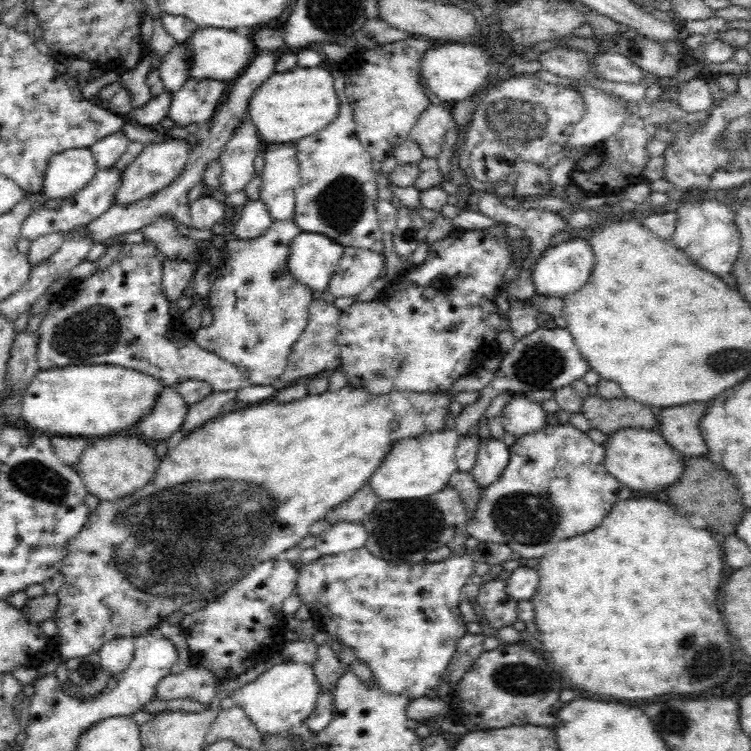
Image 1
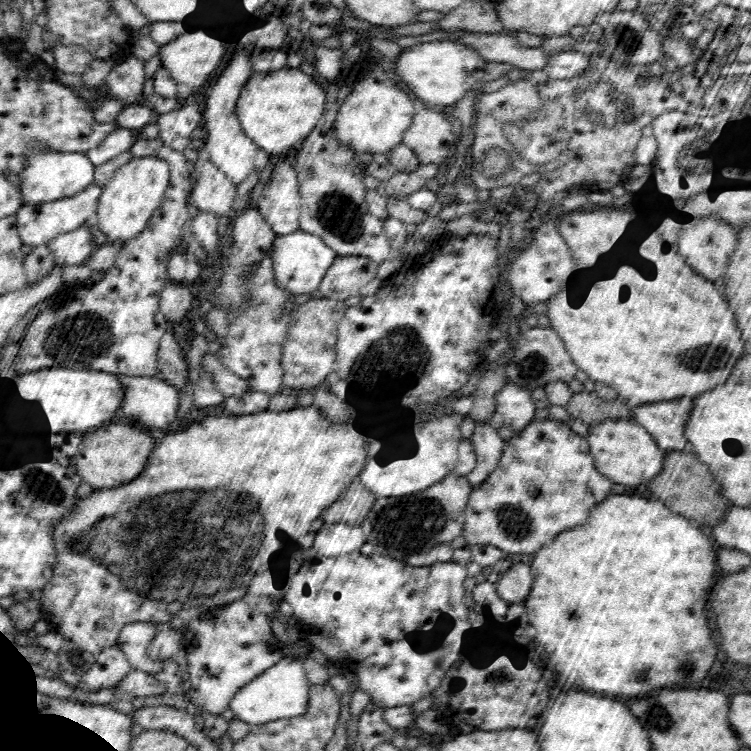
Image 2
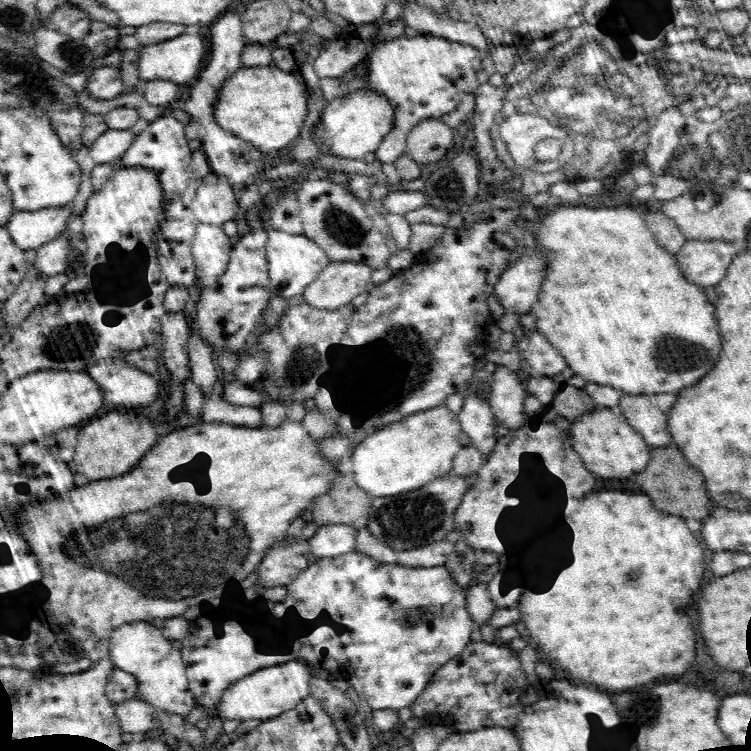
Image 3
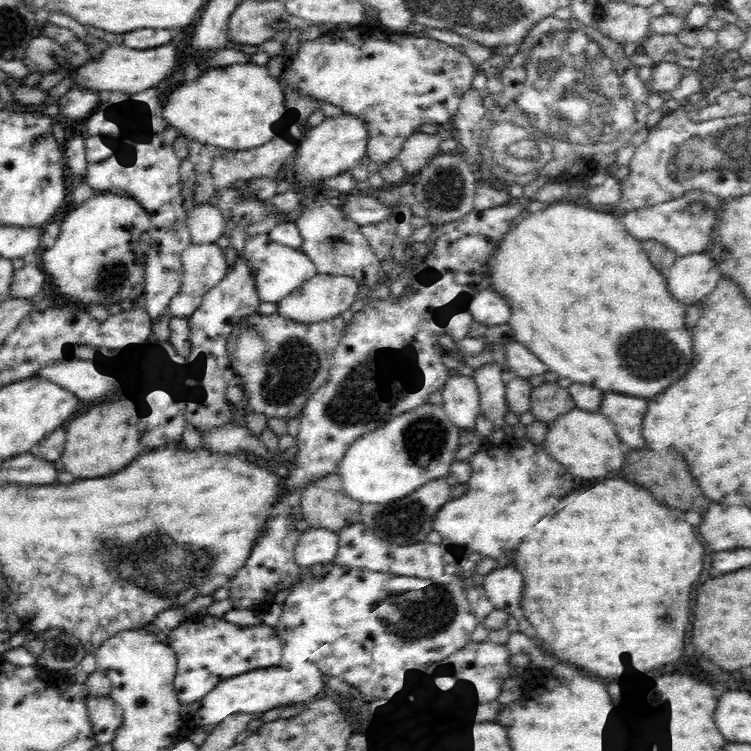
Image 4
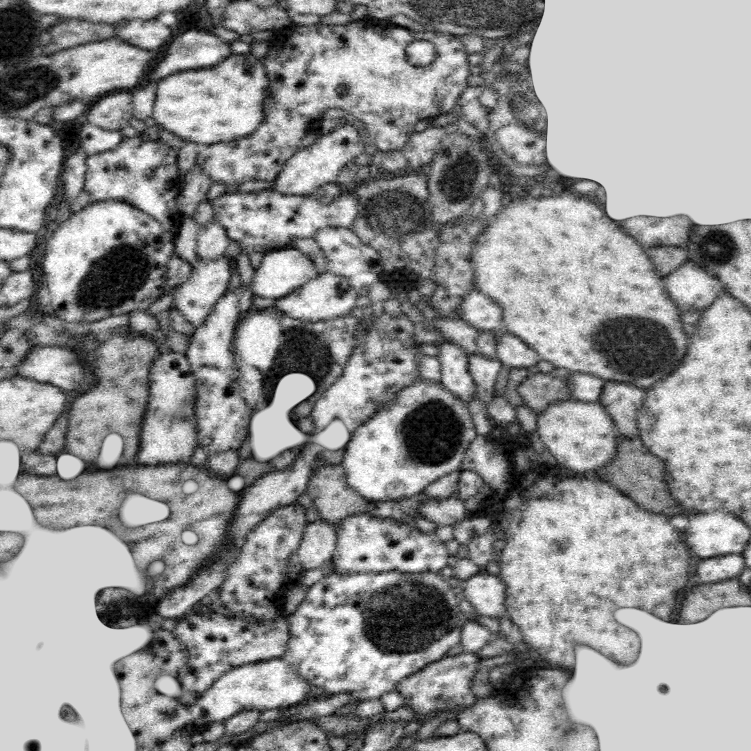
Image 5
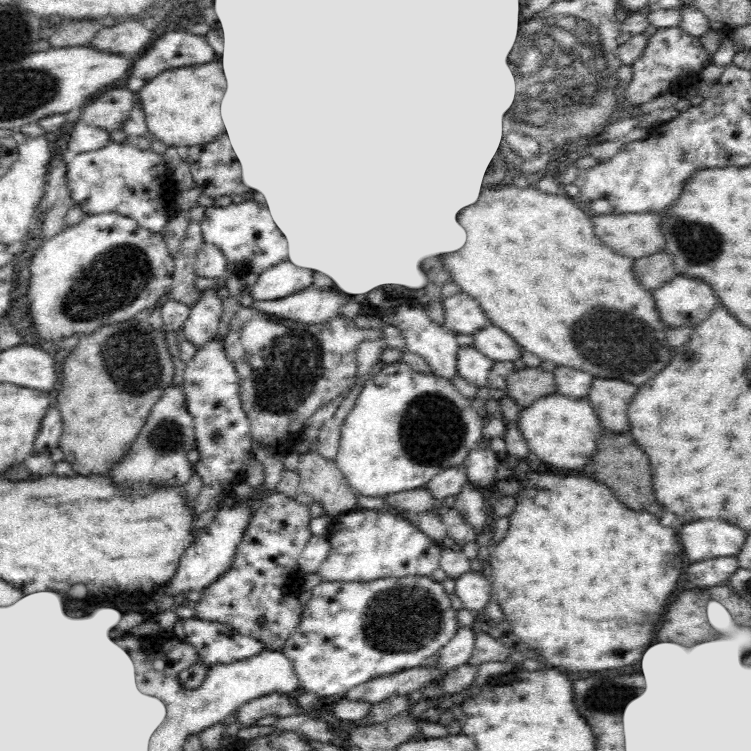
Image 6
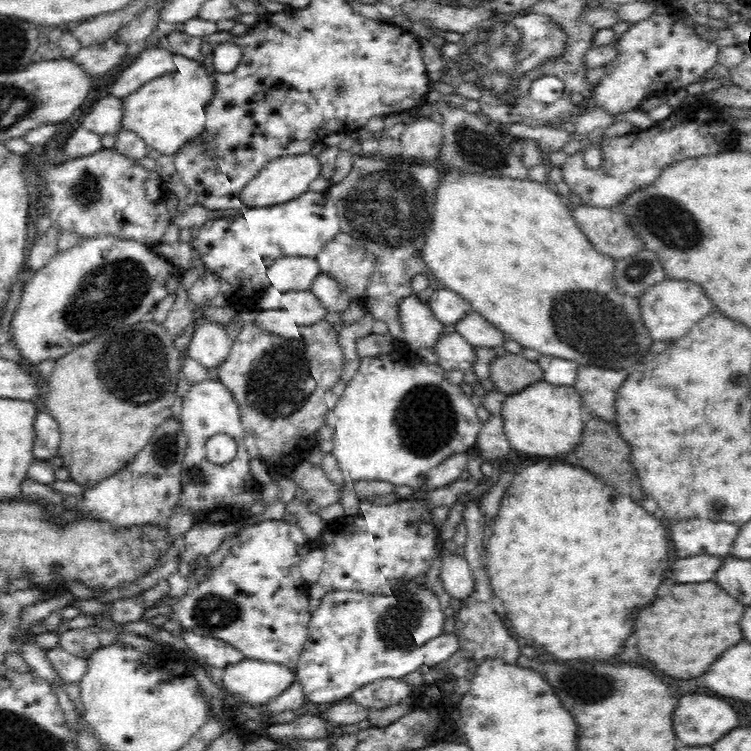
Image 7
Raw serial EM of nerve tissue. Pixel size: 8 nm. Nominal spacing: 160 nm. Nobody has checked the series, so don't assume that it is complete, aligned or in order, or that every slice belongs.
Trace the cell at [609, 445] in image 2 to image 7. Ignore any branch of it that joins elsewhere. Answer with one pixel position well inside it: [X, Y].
[544, 420]

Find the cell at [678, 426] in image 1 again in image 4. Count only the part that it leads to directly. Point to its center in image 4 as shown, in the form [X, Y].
[626, 412]

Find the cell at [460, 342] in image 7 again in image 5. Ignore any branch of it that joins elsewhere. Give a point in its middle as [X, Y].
[484, 373]

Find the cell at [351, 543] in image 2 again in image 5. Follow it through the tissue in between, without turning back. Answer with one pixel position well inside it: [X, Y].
[319, 542]

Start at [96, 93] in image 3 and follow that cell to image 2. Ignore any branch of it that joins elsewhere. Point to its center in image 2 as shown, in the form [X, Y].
[126, 81]

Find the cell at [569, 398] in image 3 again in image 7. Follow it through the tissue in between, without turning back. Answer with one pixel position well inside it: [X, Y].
[509, 373]

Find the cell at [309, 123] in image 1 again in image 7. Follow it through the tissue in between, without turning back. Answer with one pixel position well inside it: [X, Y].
[167, 112]

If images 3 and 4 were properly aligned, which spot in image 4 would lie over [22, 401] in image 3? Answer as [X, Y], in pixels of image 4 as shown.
[14, 406]

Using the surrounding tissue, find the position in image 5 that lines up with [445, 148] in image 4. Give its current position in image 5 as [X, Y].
[453, 143]

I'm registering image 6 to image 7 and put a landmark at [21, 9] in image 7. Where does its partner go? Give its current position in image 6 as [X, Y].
[18, 1]

